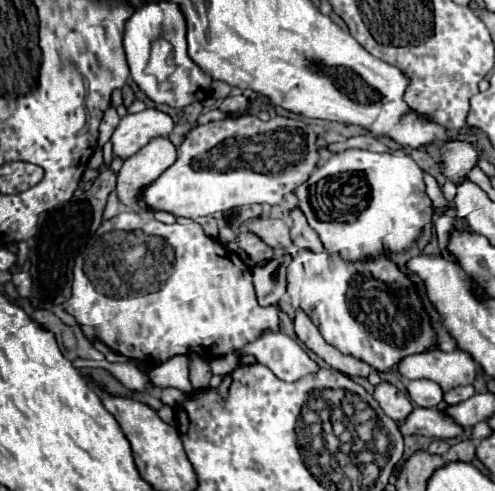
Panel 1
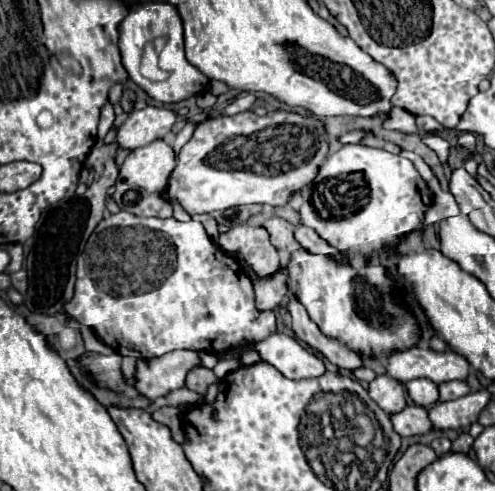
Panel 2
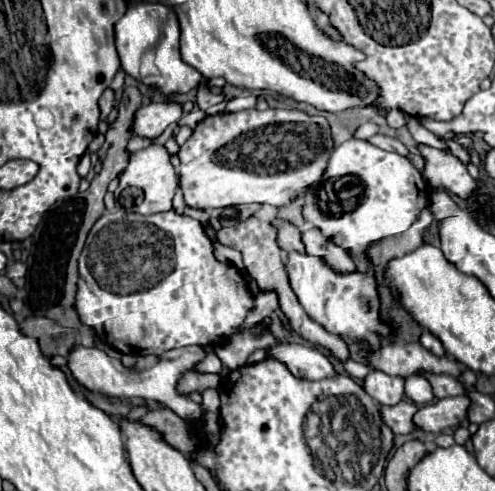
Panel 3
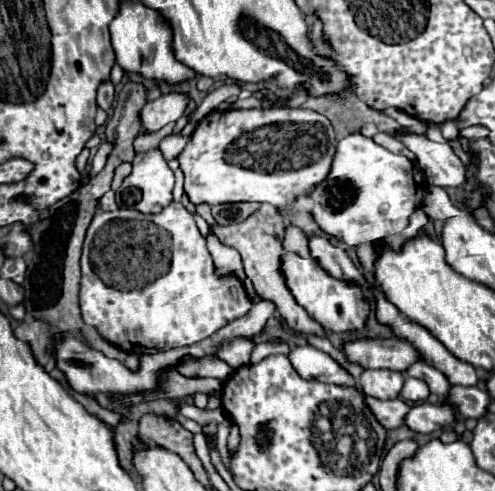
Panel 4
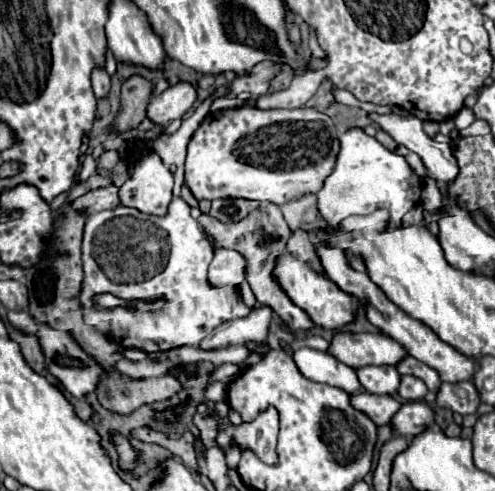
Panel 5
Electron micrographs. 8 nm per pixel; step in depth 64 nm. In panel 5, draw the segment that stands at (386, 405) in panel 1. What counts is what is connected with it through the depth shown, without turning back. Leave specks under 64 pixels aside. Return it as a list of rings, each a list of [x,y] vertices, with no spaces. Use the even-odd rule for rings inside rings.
[[[362,366],[356,372],[360,384],[370,394],[392,394],[398,390],[400,374],[394,366]]]

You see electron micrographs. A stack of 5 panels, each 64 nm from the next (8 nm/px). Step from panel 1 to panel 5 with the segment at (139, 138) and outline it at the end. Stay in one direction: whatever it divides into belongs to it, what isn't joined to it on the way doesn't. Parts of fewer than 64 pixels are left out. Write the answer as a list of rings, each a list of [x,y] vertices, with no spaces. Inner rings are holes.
[[[178,82],[174,86],[168,86],[162,94],[152,96],[148,106],[148,118],[154,124],[168,124],[176,118],[182,118],[196,100],[196,88],[190,82]]]

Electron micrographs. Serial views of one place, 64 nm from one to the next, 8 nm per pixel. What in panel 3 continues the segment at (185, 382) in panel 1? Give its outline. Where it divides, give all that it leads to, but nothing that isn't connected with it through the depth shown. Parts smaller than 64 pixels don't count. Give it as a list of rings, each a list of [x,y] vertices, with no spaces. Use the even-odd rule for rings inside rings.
[[[76,344],[68,354],[68,368],[76,382],[84,386],[90,392],[100,392],[106,396],[138,396],[144,400],[158,400],[166,404],[172,412],[176,412],[184,420],[202,420],[202,406],[196,402],[190,402],[190,398],[182,398],[176,394],[176,382],[182,372],[192,370],[194,364],[198,364],[204,358],[202,346],[188,346],[188,348],[176,348],[168,350],[160,356],[140,356],[134,368],[124,368],[118,358],[110,358],[98,348],[86,348],[82,344]]]

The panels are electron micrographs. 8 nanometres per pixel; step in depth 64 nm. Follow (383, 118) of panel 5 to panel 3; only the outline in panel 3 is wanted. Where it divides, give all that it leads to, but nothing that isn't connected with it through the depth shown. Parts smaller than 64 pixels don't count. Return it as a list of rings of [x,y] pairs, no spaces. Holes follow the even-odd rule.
[[[418,144],[418,152],[422,154],[426,164],[422,174],[432,188],[446,188],[460,198],[466,198],[476,190],[474,178],[450,150]]]

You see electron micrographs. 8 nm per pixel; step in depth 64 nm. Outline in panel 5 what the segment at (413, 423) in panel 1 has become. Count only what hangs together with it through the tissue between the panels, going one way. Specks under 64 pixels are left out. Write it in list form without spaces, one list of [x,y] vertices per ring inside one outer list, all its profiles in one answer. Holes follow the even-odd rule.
[[[360,392],[360,394],[350,394],[350,406],[358,412],[364,412],[376,426],[384,426],[392,418],[392,412],[400,408],[400,402],[396,402],[390,396]]]

